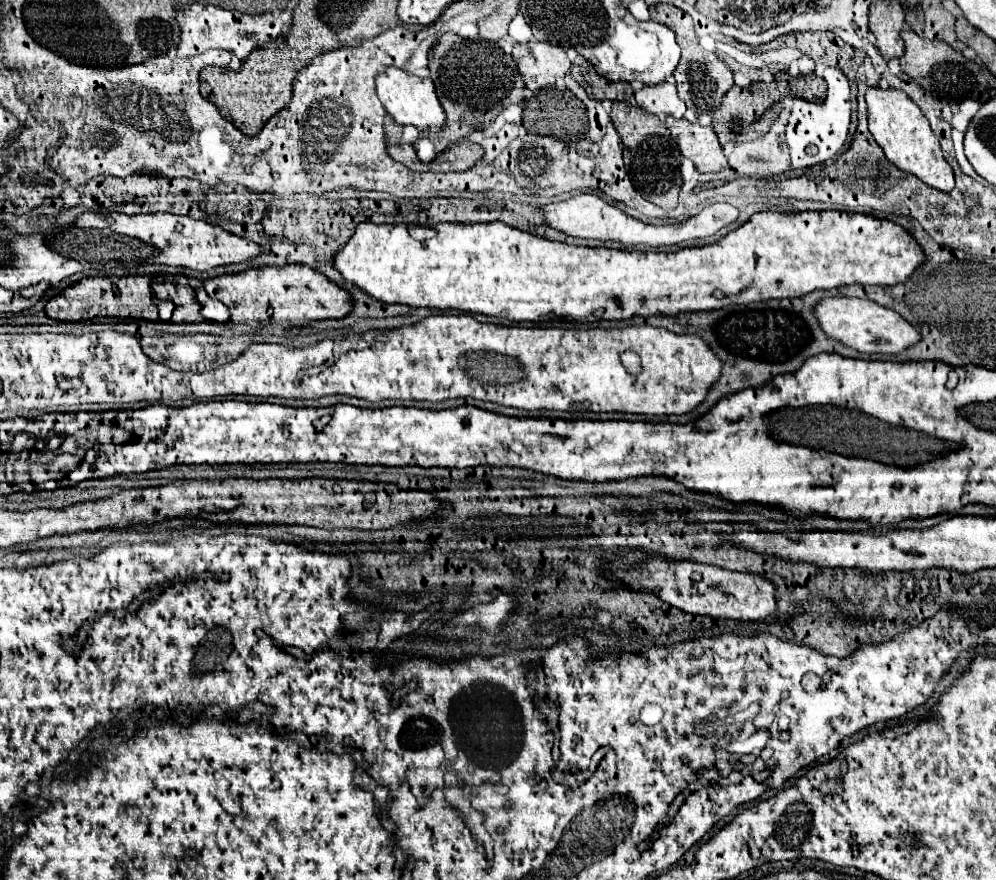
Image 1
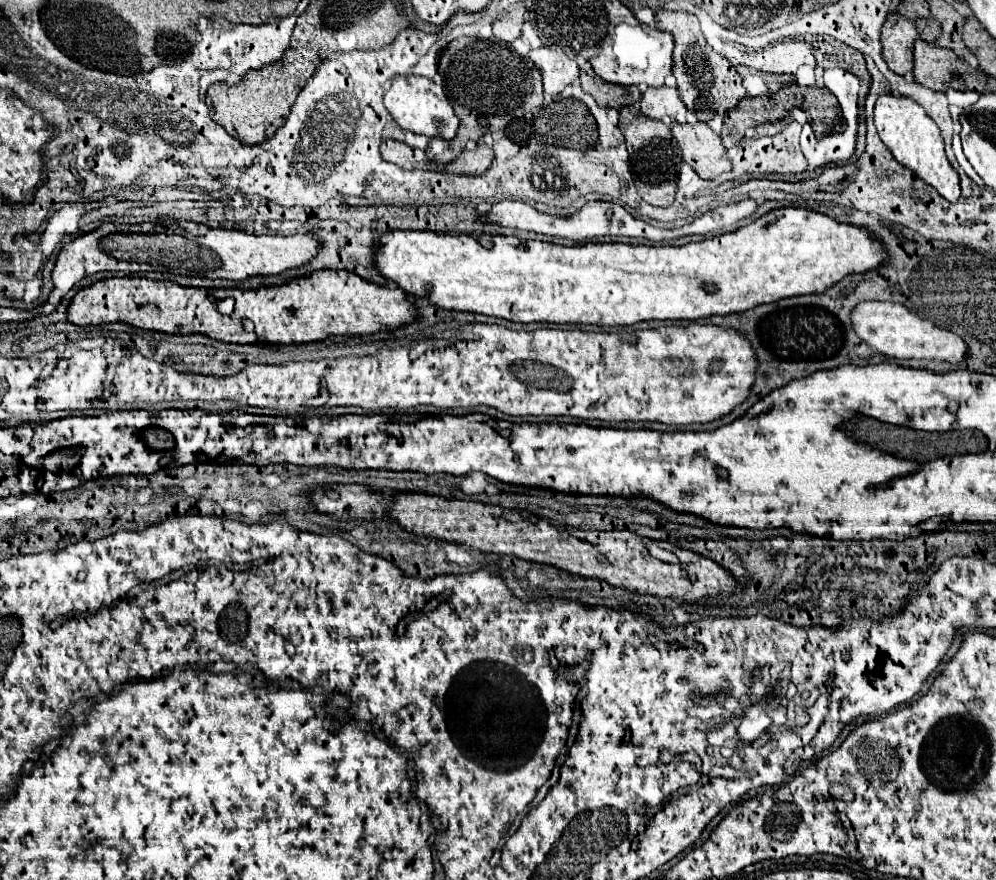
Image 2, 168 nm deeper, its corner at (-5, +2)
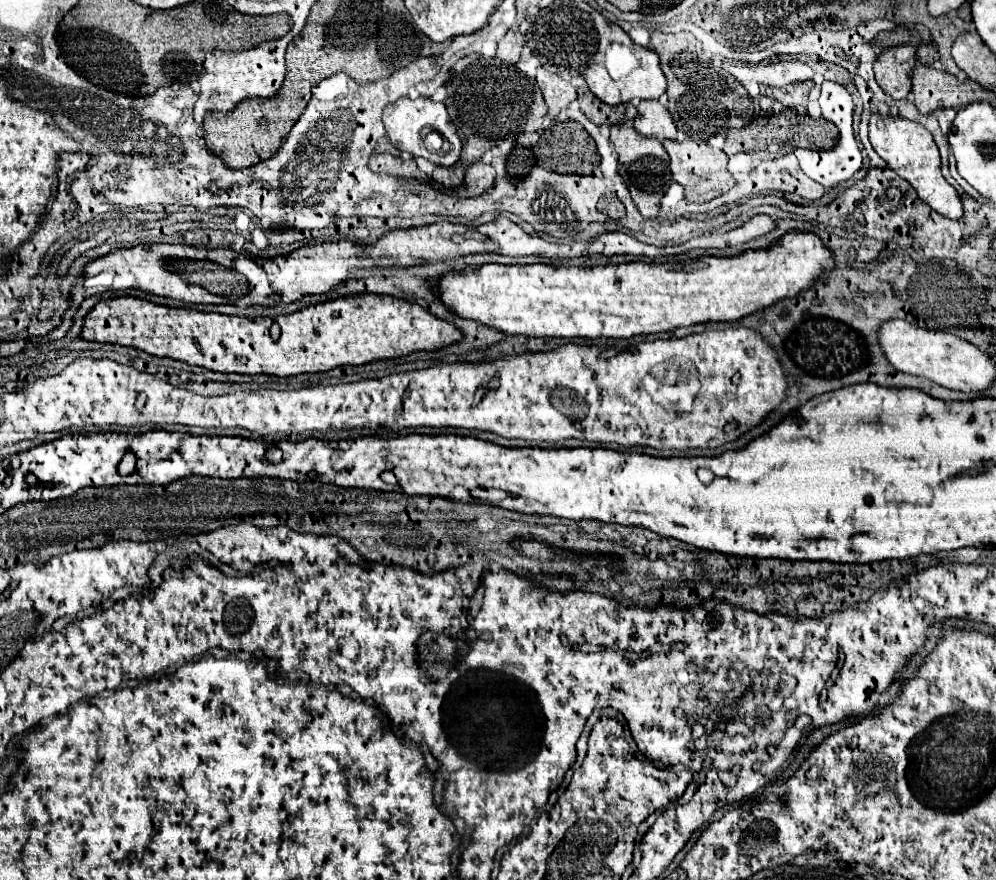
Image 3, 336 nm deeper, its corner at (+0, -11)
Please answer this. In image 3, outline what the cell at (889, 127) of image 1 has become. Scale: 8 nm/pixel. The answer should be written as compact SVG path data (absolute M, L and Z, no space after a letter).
M872 115L870 117L870 143L874 151L888 163L892 171L896 171L902 179L906 179L918 193L918 197L928 203L934 211L948 219L960 219L962 217L962 201L956 189L942 177L940 173L940 155L938 147L930 135L928 129L920 127L918 123L912 123L902 117L890 117L890 115Z

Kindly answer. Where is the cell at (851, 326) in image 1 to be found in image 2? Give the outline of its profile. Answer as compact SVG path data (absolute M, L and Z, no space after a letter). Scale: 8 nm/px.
M859 302L851 310L851 322L857 330L857 336L867 342L873 350L893 356L893 358L935 358L935 360L947 360L947 362L961 362L965 358L965 342L943 328L937 328L935 324L921 320L919 316L911 314L903 304L895 302Z

